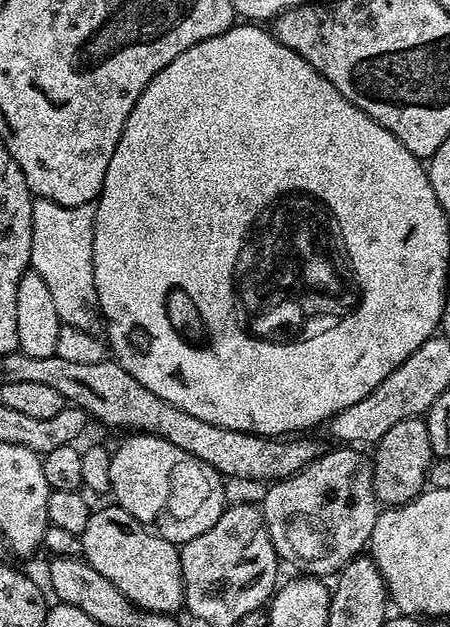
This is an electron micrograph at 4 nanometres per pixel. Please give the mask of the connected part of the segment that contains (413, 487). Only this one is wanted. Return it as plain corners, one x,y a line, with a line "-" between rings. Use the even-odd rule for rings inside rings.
423,416
404,418
397,422
381,437
378,444
374,445
373,463
373,490
375,499
387,506
407,504
420,492
424,491
427,484
427,469
433,463
431,447
429,446
429,426

